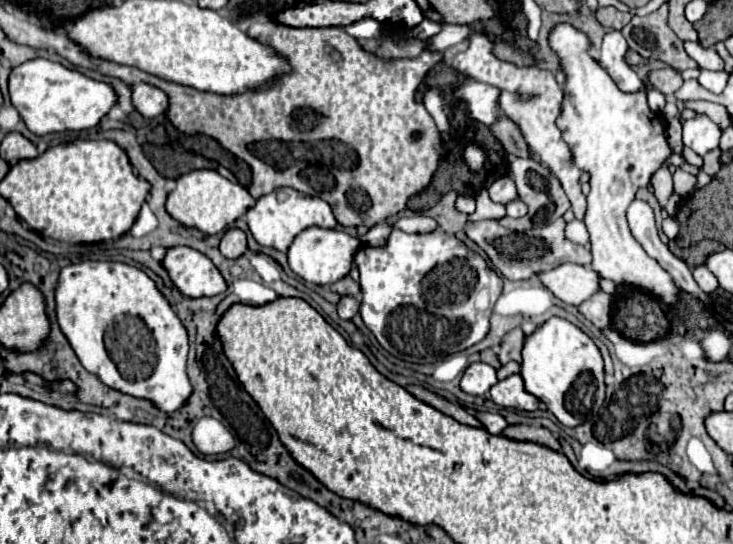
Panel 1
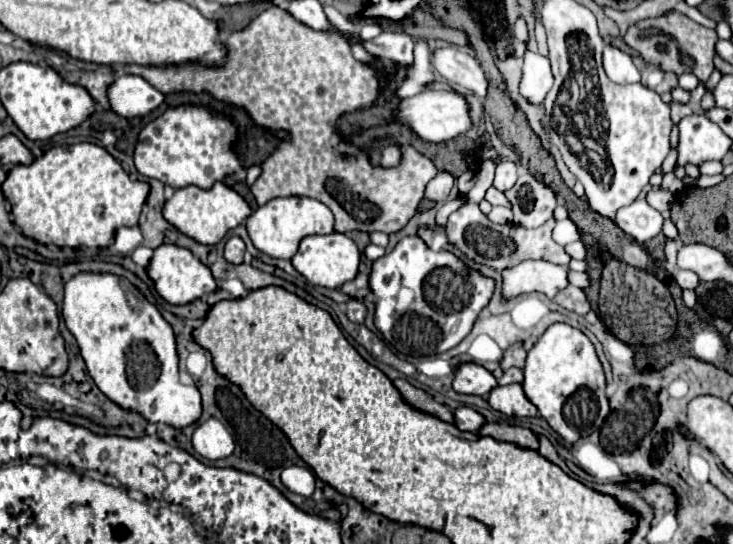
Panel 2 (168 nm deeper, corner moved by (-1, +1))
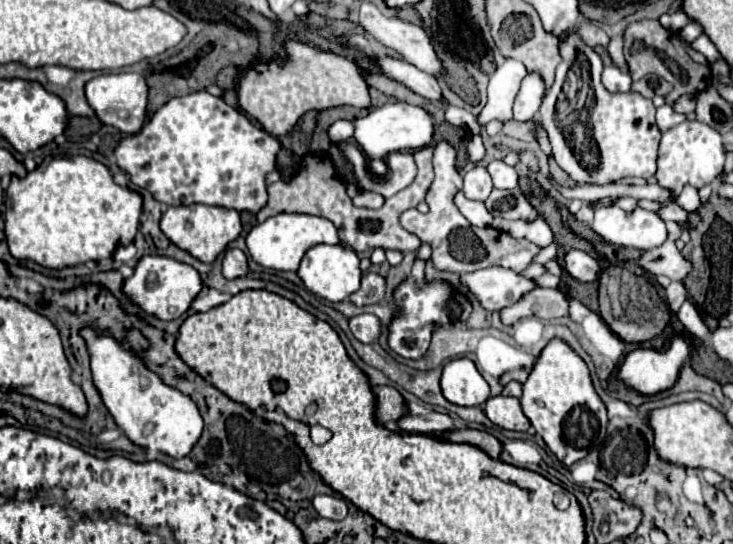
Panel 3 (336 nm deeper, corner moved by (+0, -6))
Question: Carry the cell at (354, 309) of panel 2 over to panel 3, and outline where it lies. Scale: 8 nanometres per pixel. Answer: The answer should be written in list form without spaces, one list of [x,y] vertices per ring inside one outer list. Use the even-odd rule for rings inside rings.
[[[356,315],[350,319],[352,335],[362,343],[374,343],[380,337],[380,319],[376,315]]]

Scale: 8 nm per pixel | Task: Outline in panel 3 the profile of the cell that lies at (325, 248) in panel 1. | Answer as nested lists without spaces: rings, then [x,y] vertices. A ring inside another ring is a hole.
[[[338,243],[338,245],[316,245],[310,251],[306,251],[306,255],[300,263],[298,275],[304,281],[306,289],[310,289],[312,293],[336,303],[336,301],[344,301],[354,291],[358,291],[362,271],[360,271],[358,255],[350,247]]]

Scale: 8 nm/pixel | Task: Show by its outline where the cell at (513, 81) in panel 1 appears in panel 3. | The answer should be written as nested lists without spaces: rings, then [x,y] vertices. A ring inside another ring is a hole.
[[[366,1],[366,3],[360,5],[360,19],[358,19],[358,23],[360,23],[360,27],[362,27],[370,37],[374,37],[374,39],[376,39],[378,43],[382,43],[384,47],[396,51],[396,53],[398,53],[404,61],[408,61],[410,65],[414,65],[414,67],[430,73],[430,75],[444,75],[444,73],[446,73],[446,69],[442,67],[440,59],[438,59],[436,53],[434,53],[434,47],[432,47],[426,31],[424,31],[420,25],[412,25],[412,23],[406,23],[406,21],[402,21],[402,19],[384,17],[370,1]]]

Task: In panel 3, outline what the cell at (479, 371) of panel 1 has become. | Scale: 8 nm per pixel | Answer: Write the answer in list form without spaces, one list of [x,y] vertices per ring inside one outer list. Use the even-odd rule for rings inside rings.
[[[466,357],[452,359],[442,367],[440,389],[450,403],[462,407],[482,405],[490,397],[488,383]]]

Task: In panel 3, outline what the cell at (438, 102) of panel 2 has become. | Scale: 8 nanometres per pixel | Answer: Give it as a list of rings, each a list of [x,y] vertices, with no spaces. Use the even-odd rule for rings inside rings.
[[[402,101],[396,103],[386,103],[378,109],[368,111],[368,115],[358,117],[352,121],[354,123],[354,139],[360,145],[362,153],[366,155],[366,169],[370,175],[376,179],[386,179],[388,167],[386,167],[386,157],[396,151],[406,151],[406,149],[422,149],[430,145],[432,135],[434,135],[434,123],[430,115],[422,107],[414,107]]]

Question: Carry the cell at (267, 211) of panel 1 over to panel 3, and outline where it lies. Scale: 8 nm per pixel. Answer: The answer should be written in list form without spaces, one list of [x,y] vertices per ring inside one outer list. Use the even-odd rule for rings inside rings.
[[[282,213],[282,215],[270,217],[264,223],[258,223],[256,227],[252,227],[252,231],[246,237],[250,257],[262,267],[274,269],[274,271],[296,271],[304,253],[310,247],[320,243],[338,245],[340,239],[336,235],[336,227],[324,217],[300,215],[300,213]]]

